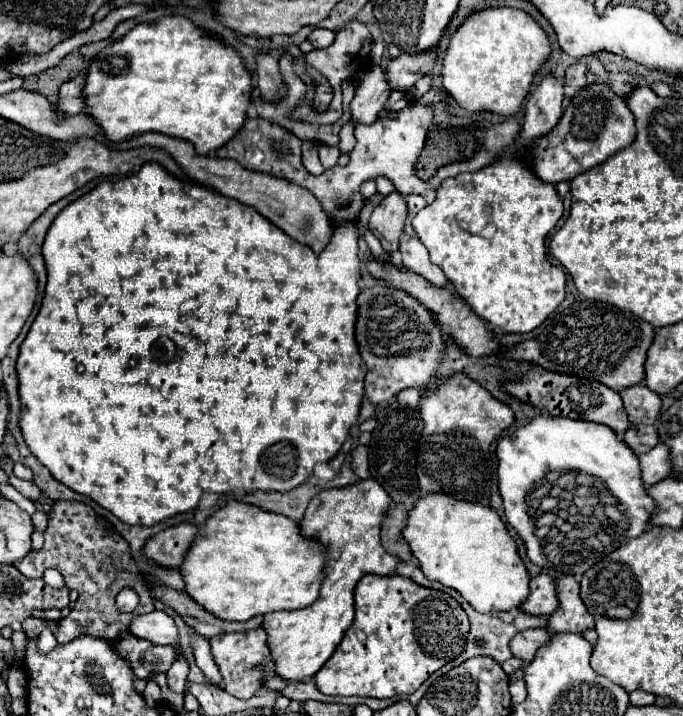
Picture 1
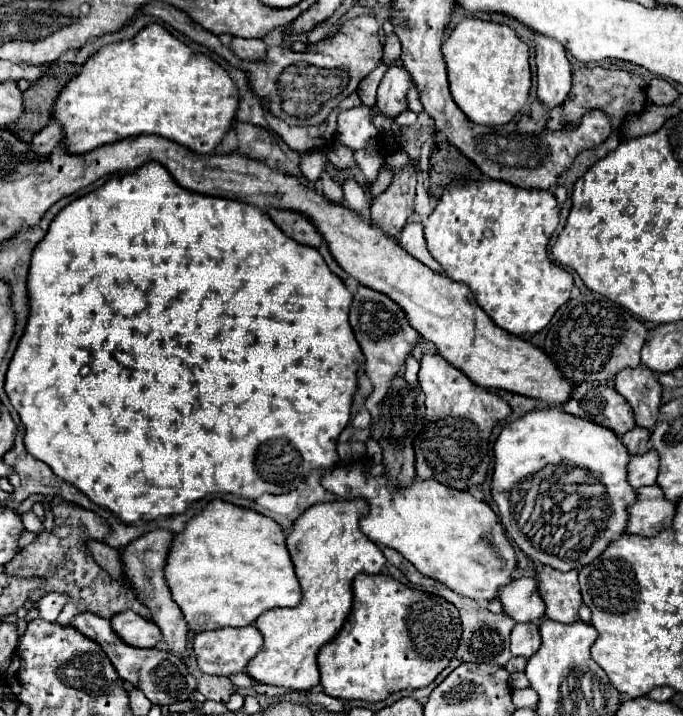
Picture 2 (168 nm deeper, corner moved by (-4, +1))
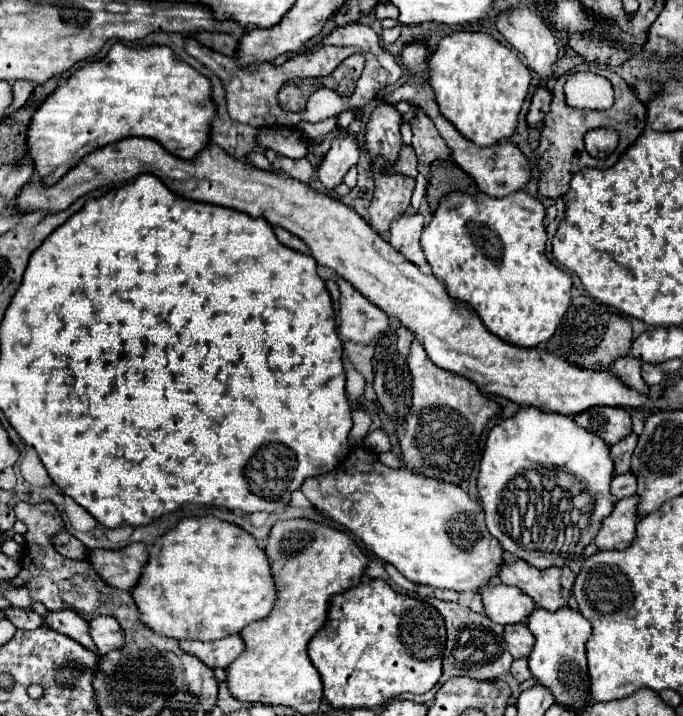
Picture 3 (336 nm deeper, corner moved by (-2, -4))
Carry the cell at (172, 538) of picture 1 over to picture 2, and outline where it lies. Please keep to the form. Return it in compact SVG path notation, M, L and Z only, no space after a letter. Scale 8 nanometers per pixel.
M151 530L143 534L139 540L133 540L123 552L123 572L127 576L129 586L135 590L137 598L149 606L153 614L153 622L161 628L163 648L177 654L183 660L183 664L187 664L189 662L187 624L185 624L185 618L181 616L181 608L177 608L177 604L173 602L169 594L169 586L165 582L165 564L167 564L169 548L173 544L173 536L175 534L169 530Z

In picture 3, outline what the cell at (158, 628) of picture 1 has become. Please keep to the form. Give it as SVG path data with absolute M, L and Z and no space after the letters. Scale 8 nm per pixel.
M95 617L89 621L89 633L95 639L97 653L105 655L113 649L123 647L123 631L119 623L111 617Z

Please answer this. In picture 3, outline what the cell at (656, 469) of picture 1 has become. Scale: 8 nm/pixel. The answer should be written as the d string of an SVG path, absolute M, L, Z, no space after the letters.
M623 473L613 477L611 481L611 493L615 499L623 499L623 497L631 497L637 493L637 481L633 473Z

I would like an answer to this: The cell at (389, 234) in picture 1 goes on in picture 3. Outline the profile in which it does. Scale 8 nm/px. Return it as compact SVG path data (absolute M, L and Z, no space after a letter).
M393 173L393 175L375 175L375 195L369 205L369 223L375 231L387 233L391 221L407 211L415 179Z

